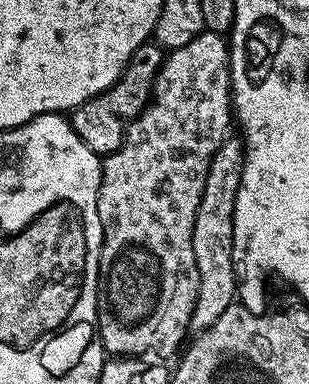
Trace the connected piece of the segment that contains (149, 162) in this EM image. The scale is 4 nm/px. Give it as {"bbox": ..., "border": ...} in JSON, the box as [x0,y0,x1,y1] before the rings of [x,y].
{"bbox":[97,29,232,357],"border":[[[205,29],[197,37],[193,37],[193,41],[189,41],[189,45],[181,45],[181,49],[170,52],[164,58],[161,69],[155,78],[155,90],[151,102],[127,127],[123,146],[118,147],[114,153],[103,159],[103,180],[97,201],[97,209],[103,222],[103,248],[99,258],[99,336],[103,342],[103,350],[108,356],[163,357],[159,355],[171,355],[175,350],[178,352],[184,346],[189,335],[193,309],[197,305],[197,289],[199,288],[199,270],[197,269],[197,261],[193,257],[193,221],[197,213],[197,205],[201,205],[201,193],[205,185],[207,170],[213,161],[213,153],[217,153],[217,149],[223,144],[224,139],[228,138],[227,126],[232,126],[232,123],[229,43],[222,34]]]}

